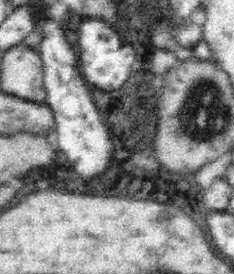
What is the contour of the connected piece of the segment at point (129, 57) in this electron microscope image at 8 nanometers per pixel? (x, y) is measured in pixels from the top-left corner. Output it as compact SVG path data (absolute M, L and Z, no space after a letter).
M86 18L77 31L80 53L77 56L77 68L90 88L98 87L104 92L119 90L132 72L136 60L136 50L118 33L98 19Z

